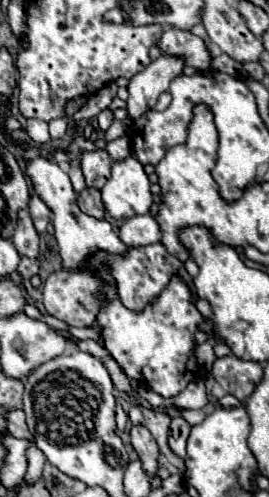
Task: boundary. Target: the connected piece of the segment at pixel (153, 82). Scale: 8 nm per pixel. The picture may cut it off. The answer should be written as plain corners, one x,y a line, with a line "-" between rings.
162,54
158,60
154,60
146,70
136,74
128,84
128,100
126,110
132,120
140,118
146,110
152,110
158,102
158,96
168,90
168,84
182,74
182,62
178,58
166,58

